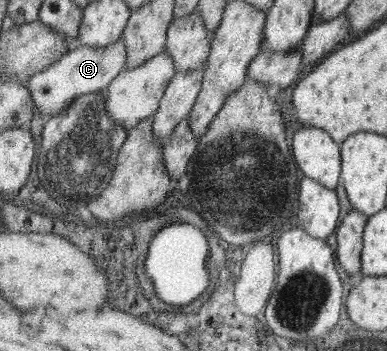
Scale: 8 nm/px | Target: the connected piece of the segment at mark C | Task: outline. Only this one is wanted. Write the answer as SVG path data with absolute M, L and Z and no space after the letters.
M123 37L111 46L96 49L79 43L47 70L30 77L26 85L31 91L37 111L50 118L56 114L62 114L76 98L105 90L111 86L115 78L118 78L119 74L126 69L126 63L127 45Z

